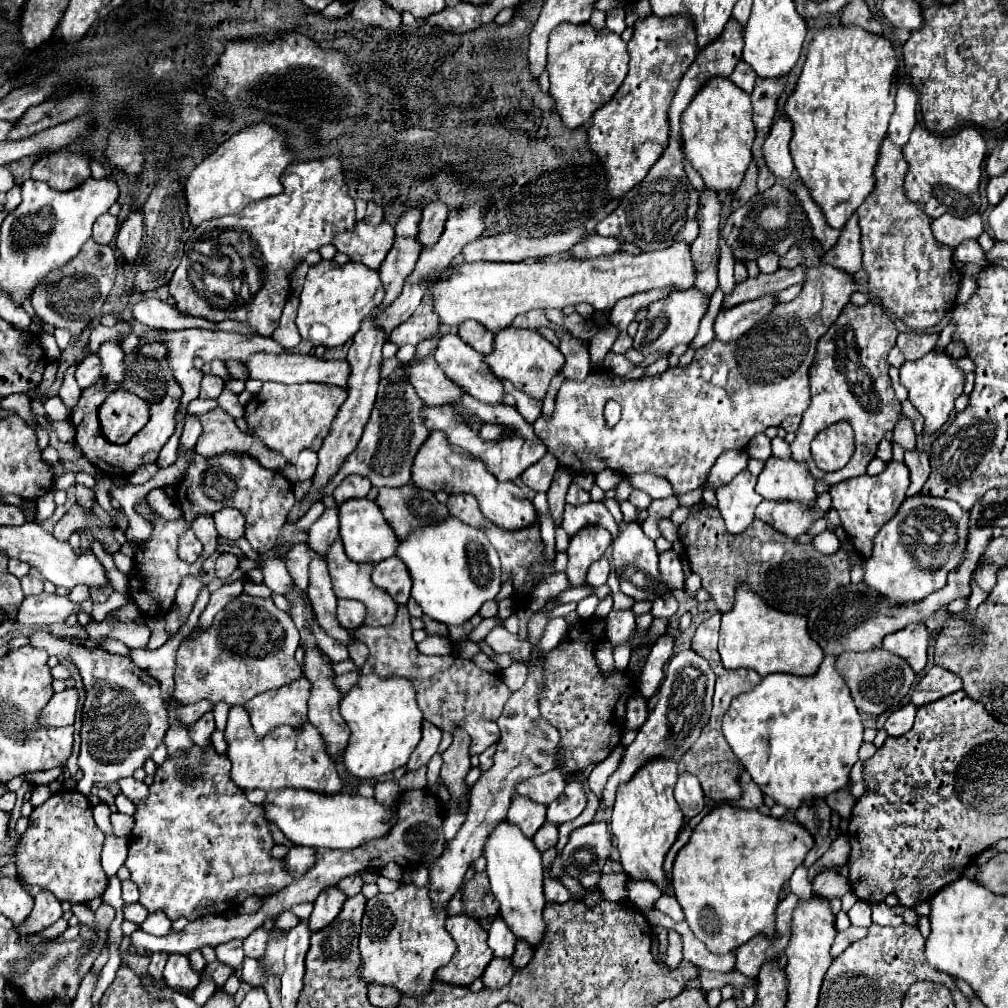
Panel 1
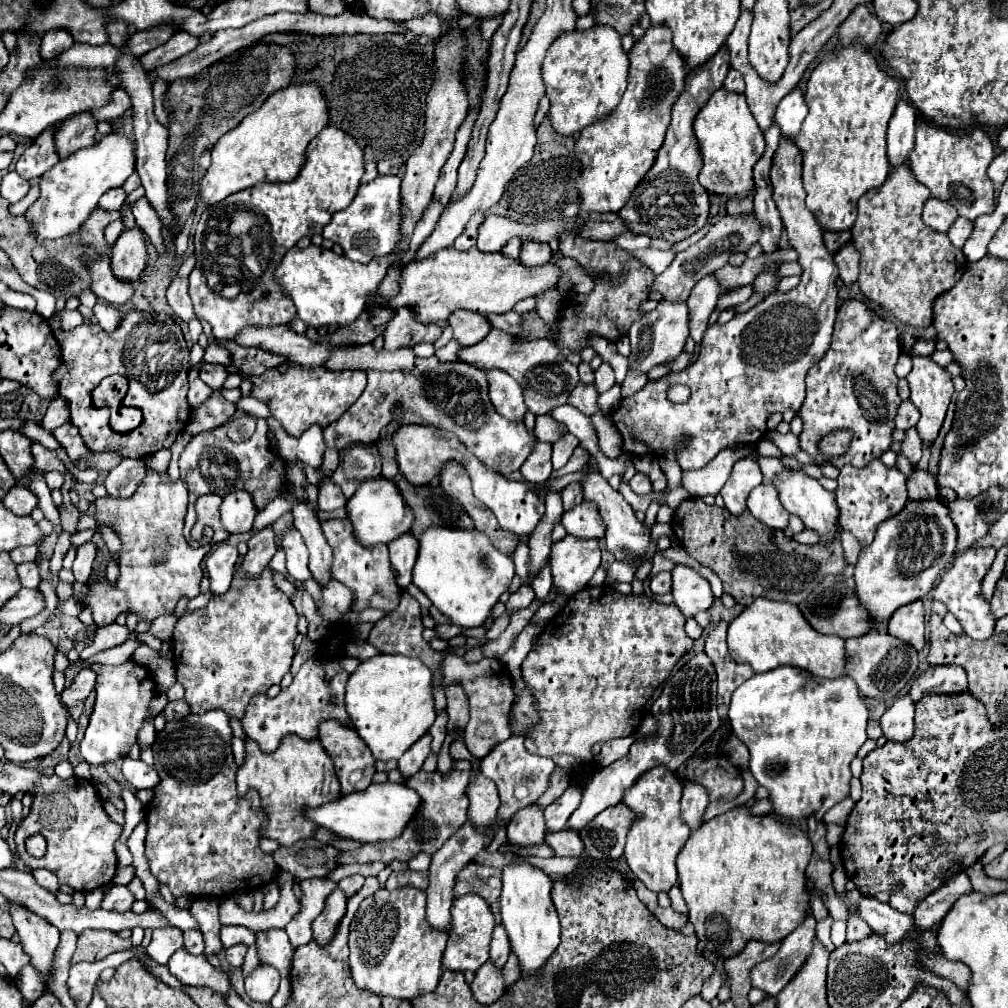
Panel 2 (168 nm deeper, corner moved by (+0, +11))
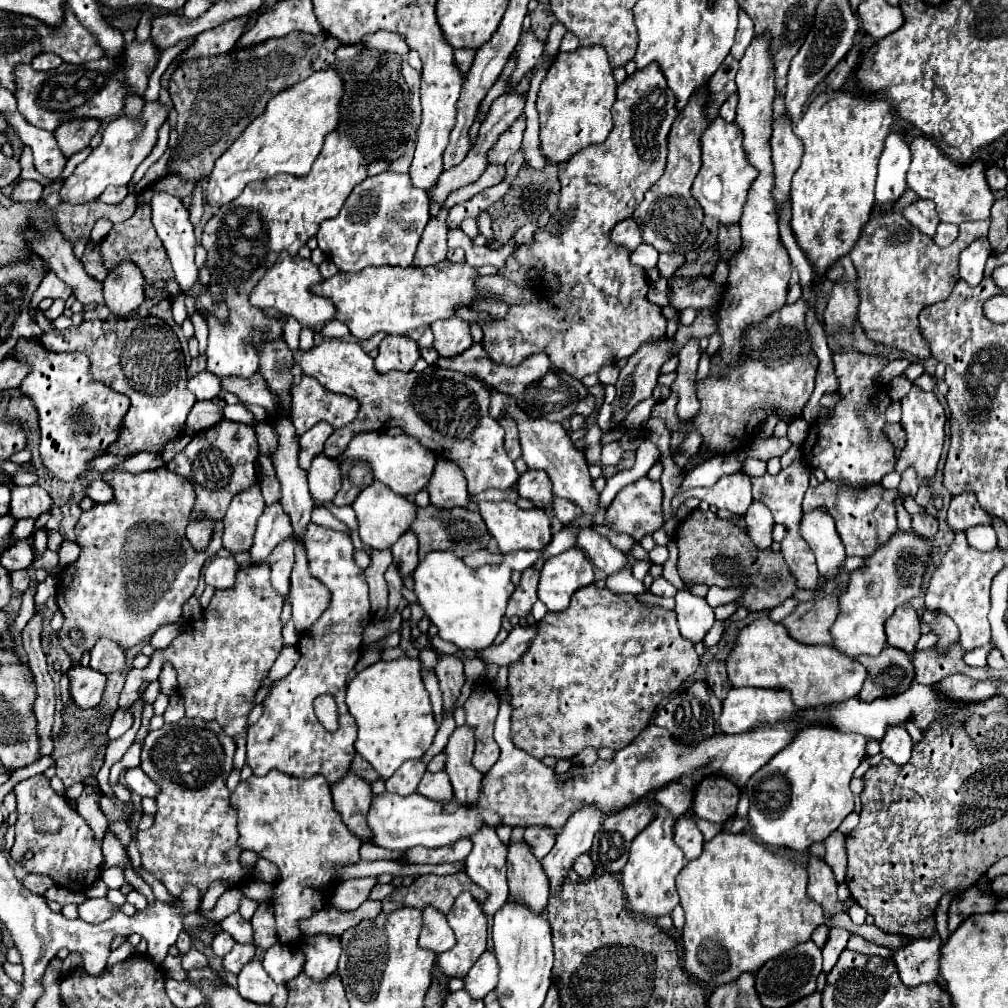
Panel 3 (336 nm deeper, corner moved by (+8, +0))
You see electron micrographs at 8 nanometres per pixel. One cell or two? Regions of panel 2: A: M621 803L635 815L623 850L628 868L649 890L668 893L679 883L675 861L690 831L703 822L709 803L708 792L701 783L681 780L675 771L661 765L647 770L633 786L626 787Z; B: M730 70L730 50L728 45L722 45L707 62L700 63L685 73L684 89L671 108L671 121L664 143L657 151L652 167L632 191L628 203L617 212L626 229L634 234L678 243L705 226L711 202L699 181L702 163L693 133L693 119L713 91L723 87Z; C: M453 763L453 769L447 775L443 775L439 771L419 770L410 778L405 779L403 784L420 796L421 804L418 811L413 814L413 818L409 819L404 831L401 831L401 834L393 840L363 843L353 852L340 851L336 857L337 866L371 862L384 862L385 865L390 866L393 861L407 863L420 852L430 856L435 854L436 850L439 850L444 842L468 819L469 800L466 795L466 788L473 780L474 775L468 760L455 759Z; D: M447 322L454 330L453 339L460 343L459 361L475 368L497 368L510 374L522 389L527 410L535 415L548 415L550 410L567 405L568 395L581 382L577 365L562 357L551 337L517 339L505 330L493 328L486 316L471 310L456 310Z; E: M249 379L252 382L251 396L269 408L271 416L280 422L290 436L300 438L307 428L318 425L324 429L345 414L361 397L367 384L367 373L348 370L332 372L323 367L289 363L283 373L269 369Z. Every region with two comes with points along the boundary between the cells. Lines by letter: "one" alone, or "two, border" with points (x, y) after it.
A: two, border (682, 780), (679, 800), (680, 817), (691, 829)
B: one
C: one
D: two, border (492, 327), (482, 340), (461, 347)
E: one

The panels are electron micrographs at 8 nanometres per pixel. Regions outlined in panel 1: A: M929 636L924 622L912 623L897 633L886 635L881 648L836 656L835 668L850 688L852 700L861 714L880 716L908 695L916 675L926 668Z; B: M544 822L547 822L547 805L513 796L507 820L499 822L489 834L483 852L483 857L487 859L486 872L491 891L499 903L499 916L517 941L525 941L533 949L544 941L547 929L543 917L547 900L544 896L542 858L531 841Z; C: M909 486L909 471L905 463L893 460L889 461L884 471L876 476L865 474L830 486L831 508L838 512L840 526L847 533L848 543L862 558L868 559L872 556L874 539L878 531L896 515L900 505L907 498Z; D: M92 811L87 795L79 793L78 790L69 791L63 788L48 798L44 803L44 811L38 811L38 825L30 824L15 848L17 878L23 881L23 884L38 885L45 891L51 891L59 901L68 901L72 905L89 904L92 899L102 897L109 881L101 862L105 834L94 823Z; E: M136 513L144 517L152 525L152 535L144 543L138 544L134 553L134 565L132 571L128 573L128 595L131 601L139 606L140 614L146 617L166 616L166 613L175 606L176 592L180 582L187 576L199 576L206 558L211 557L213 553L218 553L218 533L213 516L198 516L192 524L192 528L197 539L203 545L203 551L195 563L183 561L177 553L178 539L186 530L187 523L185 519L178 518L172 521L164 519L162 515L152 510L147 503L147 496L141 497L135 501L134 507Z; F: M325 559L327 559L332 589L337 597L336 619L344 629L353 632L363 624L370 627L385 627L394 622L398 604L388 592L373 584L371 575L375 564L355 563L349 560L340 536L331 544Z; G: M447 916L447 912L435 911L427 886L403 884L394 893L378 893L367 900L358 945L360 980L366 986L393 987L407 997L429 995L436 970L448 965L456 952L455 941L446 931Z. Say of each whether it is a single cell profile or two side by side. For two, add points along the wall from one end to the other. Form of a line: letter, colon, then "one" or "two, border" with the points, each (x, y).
A: two, border (881, 648), (883, 647), (901, 656), (916, 674)
B: two, border (507, 819), (518, 828), (530, 840)
C: one
D: one
E: one
F: two, border (337, 599), (358, 600), (365, 609), (364, 623)
G: one

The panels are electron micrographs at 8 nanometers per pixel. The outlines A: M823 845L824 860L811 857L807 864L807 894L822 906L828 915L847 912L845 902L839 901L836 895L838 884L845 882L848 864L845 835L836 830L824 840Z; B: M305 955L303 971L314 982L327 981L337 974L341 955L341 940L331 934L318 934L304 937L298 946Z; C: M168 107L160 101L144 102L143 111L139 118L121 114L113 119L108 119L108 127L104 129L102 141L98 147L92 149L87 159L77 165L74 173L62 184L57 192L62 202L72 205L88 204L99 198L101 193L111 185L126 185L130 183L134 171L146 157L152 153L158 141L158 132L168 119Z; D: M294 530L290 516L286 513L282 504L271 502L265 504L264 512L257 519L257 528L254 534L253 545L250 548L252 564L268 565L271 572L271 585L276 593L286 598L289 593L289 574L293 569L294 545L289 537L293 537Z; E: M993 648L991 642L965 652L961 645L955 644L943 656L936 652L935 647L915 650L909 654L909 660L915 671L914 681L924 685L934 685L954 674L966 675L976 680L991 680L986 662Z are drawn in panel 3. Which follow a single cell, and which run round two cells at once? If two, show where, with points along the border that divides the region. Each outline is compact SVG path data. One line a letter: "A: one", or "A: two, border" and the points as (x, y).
A: two, border (823, 860), (831, 869), (838, 883)
B: one
C: one
D: two, border (288, 538), (284, 538), (259, 563)
E: two, border (965, 652), (962, 660), (966, 664), (970, 666), (985, 665)

